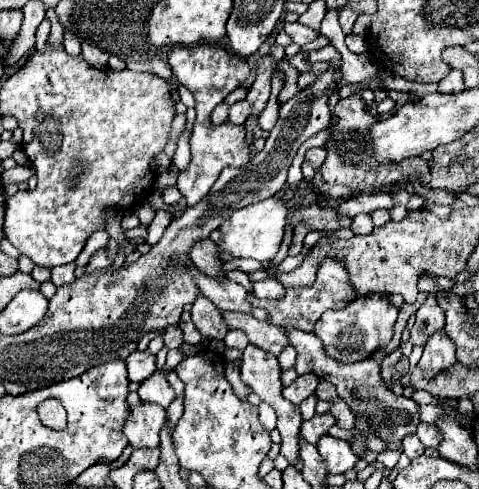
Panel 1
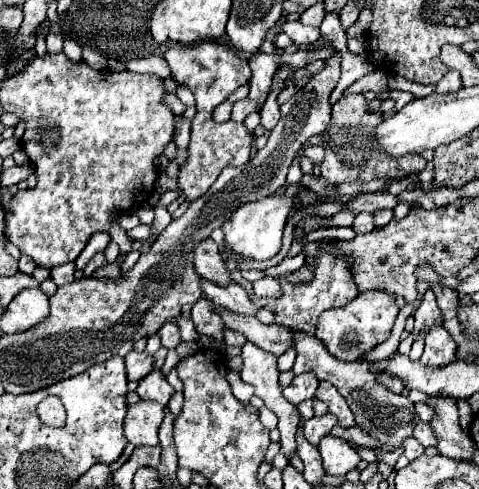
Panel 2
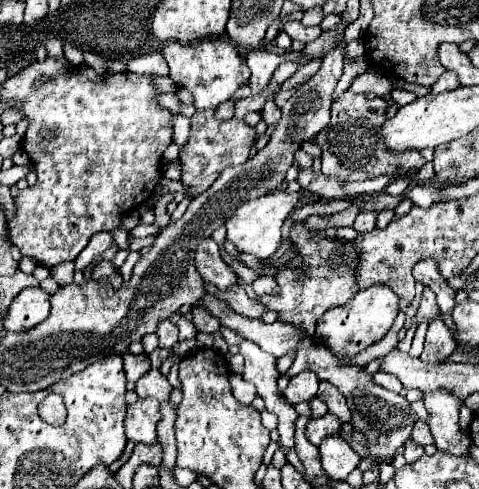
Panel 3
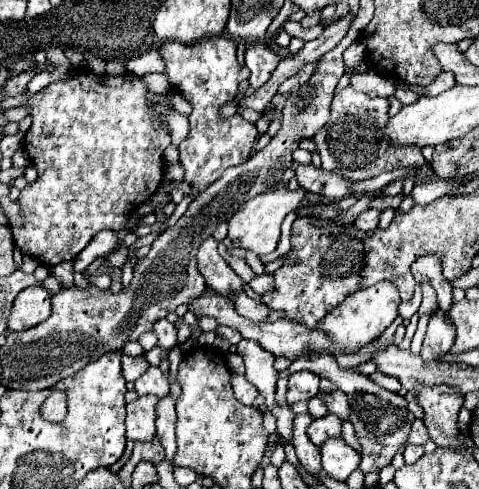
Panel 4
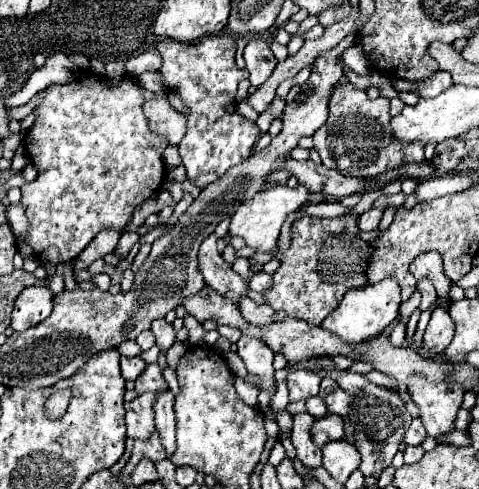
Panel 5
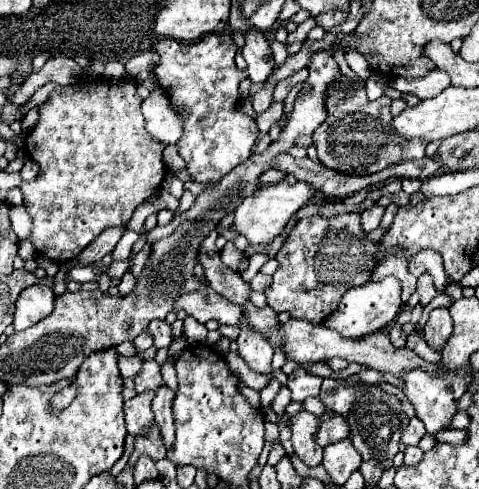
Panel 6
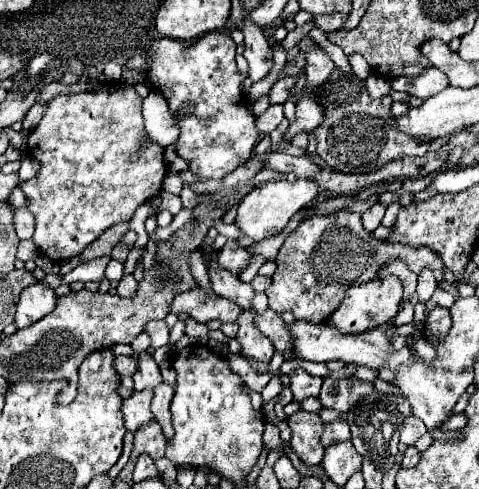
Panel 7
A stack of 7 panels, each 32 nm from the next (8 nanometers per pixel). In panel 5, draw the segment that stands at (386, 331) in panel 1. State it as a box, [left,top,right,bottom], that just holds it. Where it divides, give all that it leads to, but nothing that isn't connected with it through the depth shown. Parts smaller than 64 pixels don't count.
[320,278,402,346]

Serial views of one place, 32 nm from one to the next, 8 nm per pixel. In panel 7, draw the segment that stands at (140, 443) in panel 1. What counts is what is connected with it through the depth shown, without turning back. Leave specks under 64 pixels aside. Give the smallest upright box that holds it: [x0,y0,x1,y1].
[122,392,154,432]

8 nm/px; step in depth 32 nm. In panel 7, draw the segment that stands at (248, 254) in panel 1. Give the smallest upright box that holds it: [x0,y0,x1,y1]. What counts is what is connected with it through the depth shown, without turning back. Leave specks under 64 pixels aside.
[234,180,320,242]

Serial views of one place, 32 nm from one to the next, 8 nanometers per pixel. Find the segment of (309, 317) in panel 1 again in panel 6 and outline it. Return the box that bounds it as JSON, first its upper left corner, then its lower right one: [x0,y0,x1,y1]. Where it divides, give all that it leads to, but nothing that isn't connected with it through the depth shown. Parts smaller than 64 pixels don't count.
[264,214,380,324]

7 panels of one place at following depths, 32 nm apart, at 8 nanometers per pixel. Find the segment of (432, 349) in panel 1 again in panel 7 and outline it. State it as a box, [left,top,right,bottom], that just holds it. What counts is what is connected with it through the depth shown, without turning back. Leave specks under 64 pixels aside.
[424,306,452,340]

